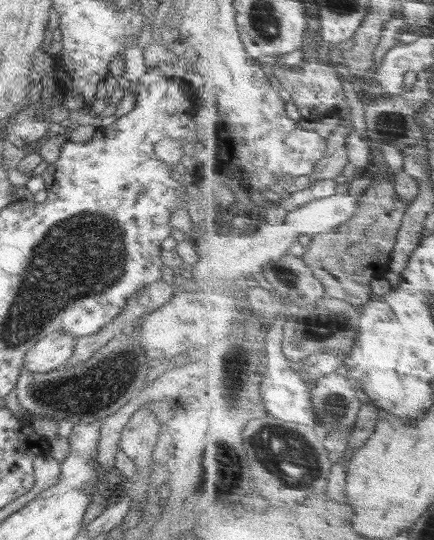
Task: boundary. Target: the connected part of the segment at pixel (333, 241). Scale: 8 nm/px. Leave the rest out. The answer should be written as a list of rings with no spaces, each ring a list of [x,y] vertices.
[[[397,191],[399,200],[362,200],[358,214],[336,232],[313,236],[304,256],[326,286],[328,296],[351,302],[355,306],[364,306],[373,300],[371,281],[377,279],[377,268],[392,264],[392,258],[406,214],[410,206],[403,203],[403,196]]]

